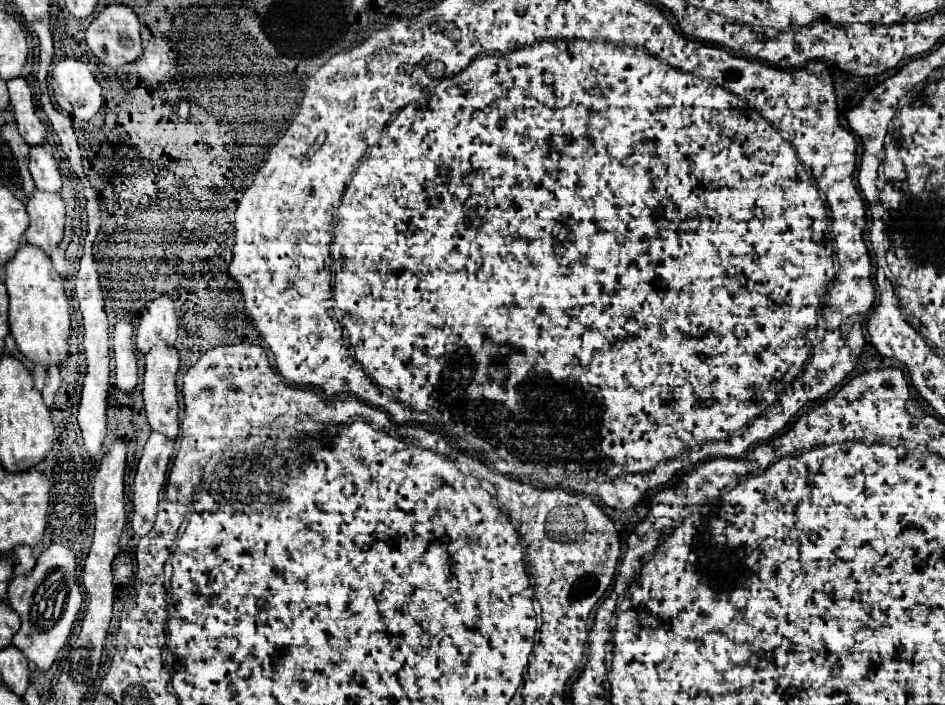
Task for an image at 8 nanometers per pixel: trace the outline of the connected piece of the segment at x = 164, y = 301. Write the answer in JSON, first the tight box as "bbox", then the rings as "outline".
{"bbox":[136,295,178,355],"outline":[[[168,295],[154,299],[148,311],[142,315],[138,331],[136,331],[136,345],[142,355],[150,351],[150,347],[162,339],[174,345],[178,333],[178,317],[174,309],[174,301]]]}

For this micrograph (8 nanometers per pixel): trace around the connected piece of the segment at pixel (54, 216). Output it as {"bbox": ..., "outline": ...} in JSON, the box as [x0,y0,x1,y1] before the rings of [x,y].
{"bbox":[26,191,64,253],"outline":[[[36,191],[26,205],[30,215],[30,227],[26,231],[26,243],[40,247],[44,253],[50,253],[60,245],[64,237],[64,201],[60,195],[46,195]]]}

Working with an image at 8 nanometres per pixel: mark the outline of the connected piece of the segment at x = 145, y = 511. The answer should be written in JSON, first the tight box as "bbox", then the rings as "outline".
{"bbox":[132,433,174,537],"outline":[[[152,433],[146,447],[144,447],[144,453],[140,457],[140,463],[138,463],[138,469],[136,469],[136,477],[134,477],[134,487],[132,487],[132,503],[134,503],[134,511],[132,511],[132,529],[136,535],[144,537],[152,525],[154,525],[154,519],[156,519],[156,509],[158,509],[158,499],[162,495],[162,489],[164,489],[164,479],[166,479],[166,469],[168,469],[168,463],[172,459],[172,453],[174,453],[174,441],[164,437],[162,433]]]}

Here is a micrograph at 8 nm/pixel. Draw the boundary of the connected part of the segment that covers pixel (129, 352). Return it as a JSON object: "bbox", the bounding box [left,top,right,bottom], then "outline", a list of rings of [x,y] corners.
{"bbox":[112,320,138,391],"outline":[[[118,320],[112,345],[116,357],[116,375],[114,375],[116,389],[132,391],[138,383],[138,357],[134,347],[134,329],[130,321]]]}

